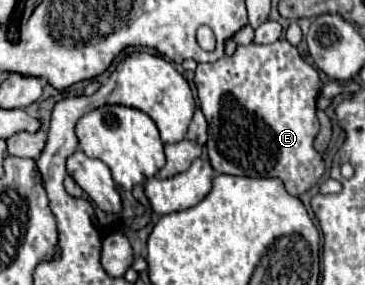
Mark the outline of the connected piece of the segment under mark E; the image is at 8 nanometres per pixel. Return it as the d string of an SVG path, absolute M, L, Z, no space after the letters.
M278 40L268 46L254 42L248 46L238 46L234 56L222 56L212 64L198 64L194 82L198 100L202 102L200 110L204 112L210 128L206 148L216 174L280 178L292 196L300 196L320 182L326 166L322 156L314 150L314 138L320 130L316 100L322 90L322 80L316 68L302 60L296 46L288 40Z

